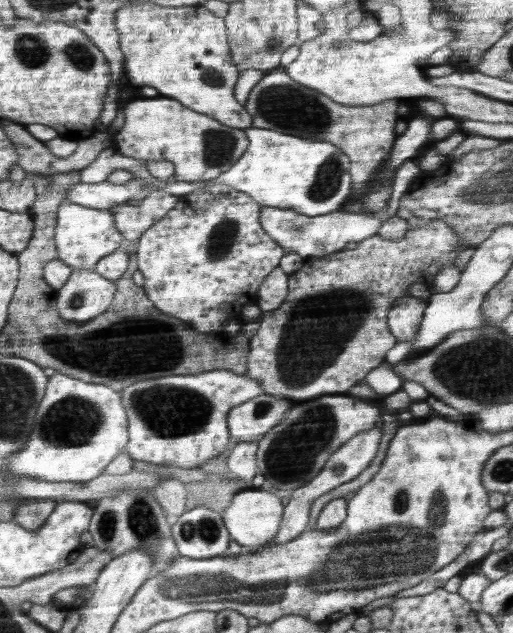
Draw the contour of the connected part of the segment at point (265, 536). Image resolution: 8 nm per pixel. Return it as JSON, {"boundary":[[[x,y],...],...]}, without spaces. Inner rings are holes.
{"boundary":[[[244,489],[233,496],[231,504],[223,512],[223,521],[232,540],[244,550],[261,547],[275,538],[283,517],[281,499],[263,489]]]}

